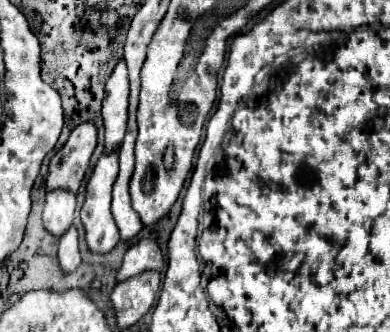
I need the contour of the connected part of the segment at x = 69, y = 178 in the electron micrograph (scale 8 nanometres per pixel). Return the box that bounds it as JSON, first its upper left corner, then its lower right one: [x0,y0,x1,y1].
[46,122,98,194]

